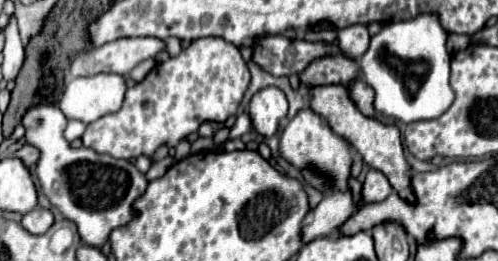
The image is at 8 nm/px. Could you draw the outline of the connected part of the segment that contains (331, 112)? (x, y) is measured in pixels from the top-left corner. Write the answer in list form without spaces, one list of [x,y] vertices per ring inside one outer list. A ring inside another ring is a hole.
[[[343,83],[337,85],[317,85],[317,87],[309,87],[309,97],[311,97],[311,109],[325,117],[325,121],[329,123],[329,127],[343,137],[345,141],[349,141],[349,145],[353,149],[357,149],[363,157],[363,161],[371,167],[381,171],[383,175],[387,175],[391,187],[399,193],[399,197],[403,197],[409,203],[417,203],[417,197],[413,193],[411,187],[411,165],[405,159],[403,153],[403,145],[401,145],[401,135],[399,129],[395,125],[383,125],[377,119],[365,117],[359,107],[351,101],[349,97],[349,87]]]

